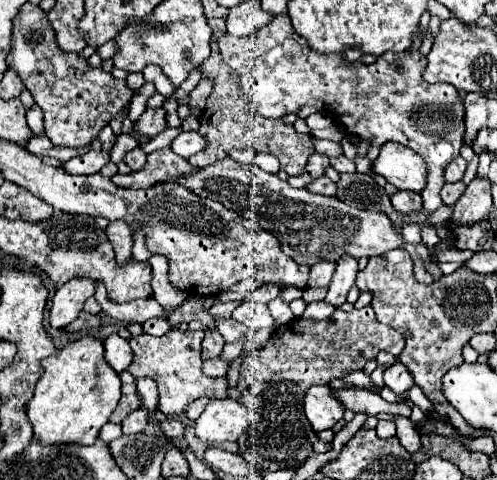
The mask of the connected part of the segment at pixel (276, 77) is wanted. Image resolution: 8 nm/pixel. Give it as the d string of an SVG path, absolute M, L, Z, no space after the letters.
M277 16L271 20L269 26L261 28L249 38L235 38L235 36L221 36L219 50L223 60L239 74L241 86L247 92L247 96L257 104L257 112L265 118L283 118L291 112L299 112L299 108L315 106L317 110L325 110L329 114L337 114L347 118L347 132L365 140L371 138L373 144L367 152L369 160L375 160L381 144L385 142L399 142L403 146L409 146L413 152L417 152L425 164L427 164L427 182L421 192L423 208L427 212L435 212L443 206L443 200L439 196L443 180L443 168L459 154L463 146L463 102L455 86L449 84L429 84L423 80L423 70L427 68L427 58L419 52L385 52L379 56L373 64L347 64L343 62L343 54L317 54L307 48L307 42L295 34L291 28L289 16Z

